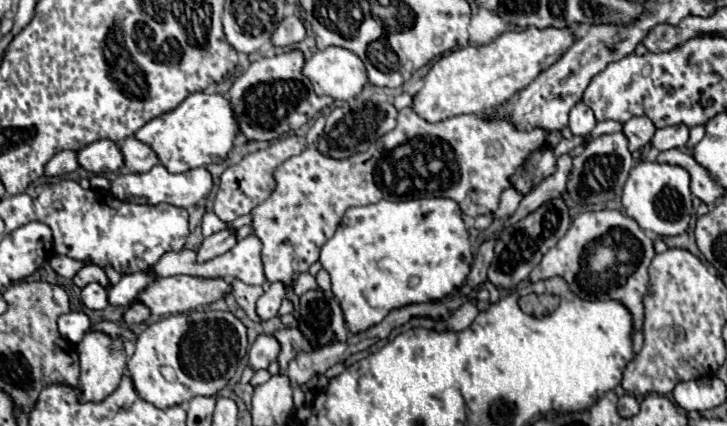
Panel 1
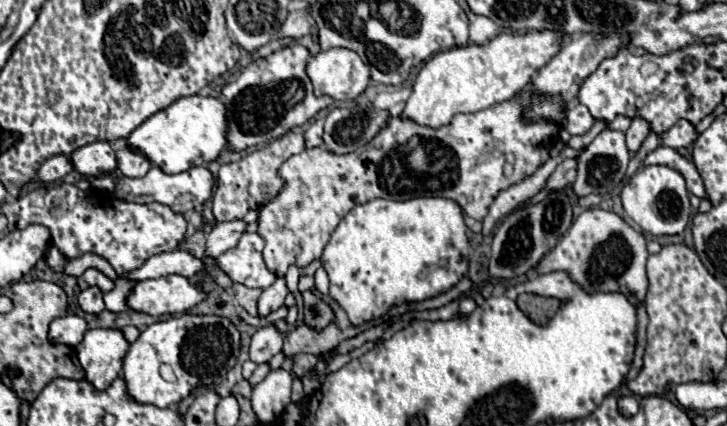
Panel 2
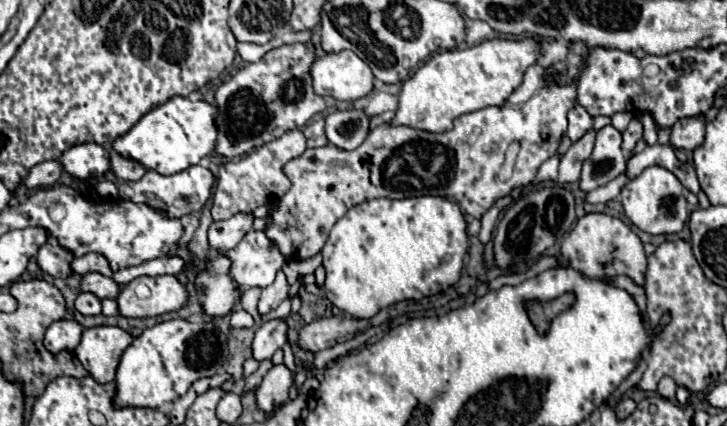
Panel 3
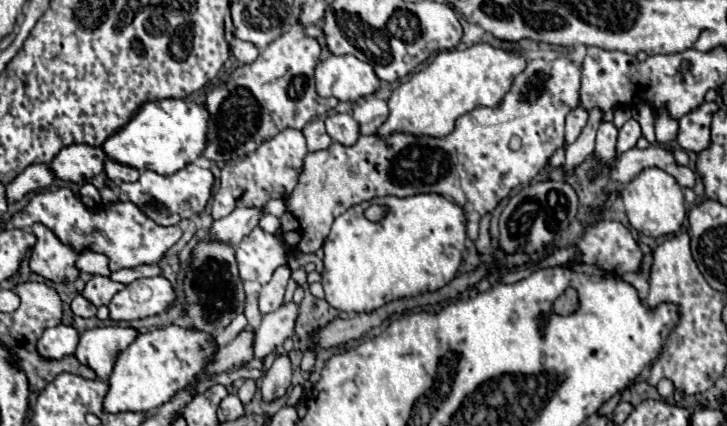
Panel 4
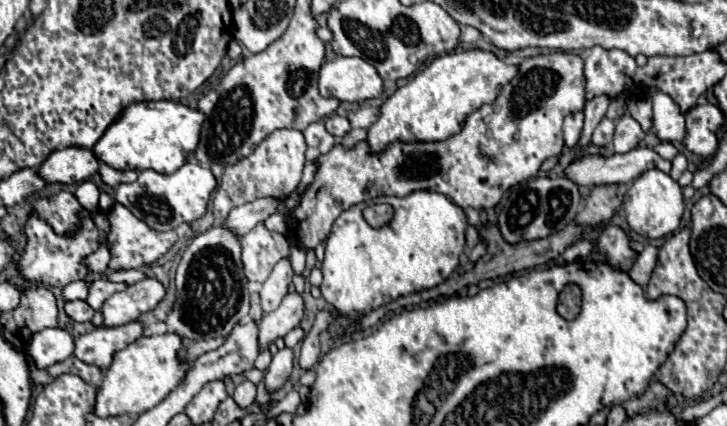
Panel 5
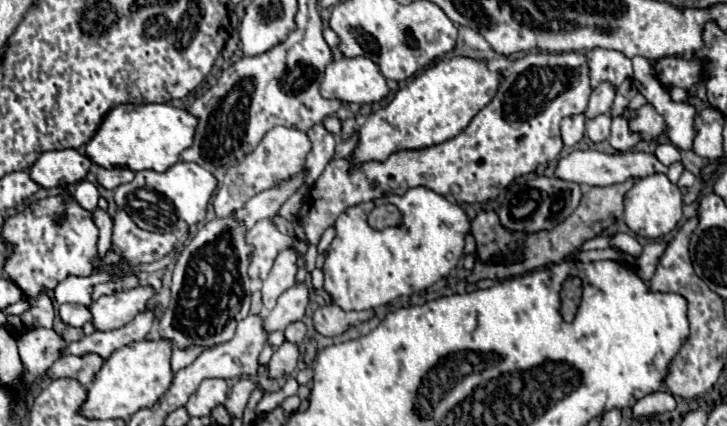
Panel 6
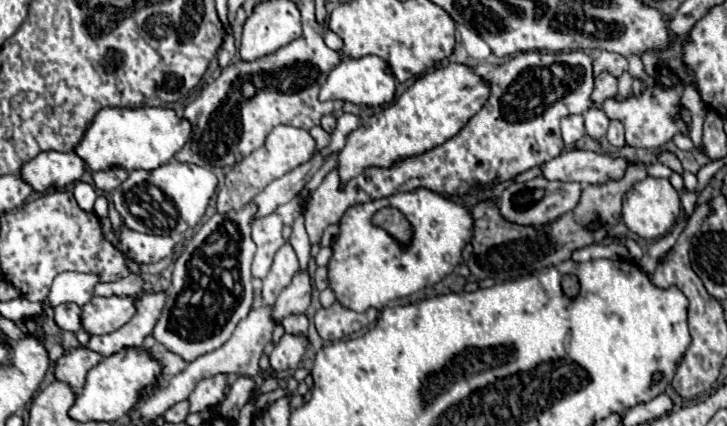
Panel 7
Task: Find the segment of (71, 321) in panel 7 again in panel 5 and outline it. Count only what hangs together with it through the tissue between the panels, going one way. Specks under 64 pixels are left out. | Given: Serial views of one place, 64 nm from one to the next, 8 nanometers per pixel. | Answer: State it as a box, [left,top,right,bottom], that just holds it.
[64,300,94,322]

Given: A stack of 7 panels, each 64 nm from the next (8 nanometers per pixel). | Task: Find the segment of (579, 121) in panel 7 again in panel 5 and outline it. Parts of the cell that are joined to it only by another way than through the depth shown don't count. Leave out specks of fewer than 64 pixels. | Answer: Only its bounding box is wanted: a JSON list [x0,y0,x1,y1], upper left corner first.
[564,112,584,146]

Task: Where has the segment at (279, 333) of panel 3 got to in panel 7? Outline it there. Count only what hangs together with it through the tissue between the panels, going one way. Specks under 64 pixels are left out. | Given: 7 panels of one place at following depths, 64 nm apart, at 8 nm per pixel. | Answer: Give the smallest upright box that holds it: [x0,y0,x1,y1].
[272,272,310,324]

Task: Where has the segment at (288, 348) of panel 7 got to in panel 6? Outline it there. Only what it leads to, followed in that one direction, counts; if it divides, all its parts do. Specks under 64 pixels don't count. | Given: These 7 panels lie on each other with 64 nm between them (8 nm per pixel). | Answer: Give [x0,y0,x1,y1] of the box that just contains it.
[268,342,300,378]

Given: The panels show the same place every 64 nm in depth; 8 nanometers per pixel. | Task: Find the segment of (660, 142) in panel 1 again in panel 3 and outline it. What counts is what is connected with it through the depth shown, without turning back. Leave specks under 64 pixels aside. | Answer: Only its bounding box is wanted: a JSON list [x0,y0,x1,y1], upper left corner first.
[670,118,706,150]

